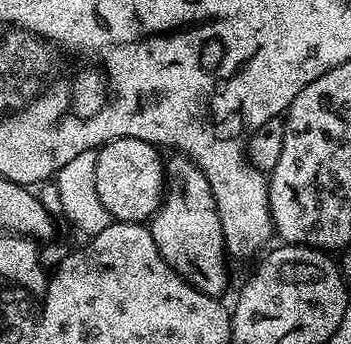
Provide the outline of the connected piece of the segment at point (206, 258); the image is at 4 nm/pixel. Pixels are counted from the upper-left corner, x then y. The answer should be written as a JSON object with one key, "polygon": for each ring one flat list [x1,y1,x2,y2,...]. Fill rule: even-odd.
{"polygon":[[170,155,167,160,167,175,163,189,161,205,151,217,148,225,149,233,155,238,155,246,160,250,161,257,172,266,195,290,208,296,224,297,225,287,229,284,229,268,225,265,227,253,225,251,225,235,223,226,219,222,217,199,213,197,211,186,198,164,194,164,187,156]]}

